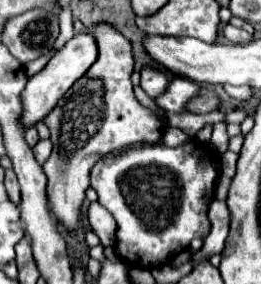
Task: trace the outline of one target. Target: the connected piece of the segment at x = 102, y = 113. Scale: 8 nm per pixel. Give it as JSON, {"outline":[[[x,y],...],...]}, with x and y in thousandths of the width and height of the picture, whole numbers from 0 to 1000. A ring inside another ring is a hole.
{"outline":[[[368,81],[345,95],[345,116],[375,165],[368,222],[261,313],[261,327],[169,419],[199,468],[192,496],[207,504],[199,546],[169,574],[192,743],[261,813],[284,813],[307,771],[307,722],[322,673],[337,665],[360,574],[406,546],[429,546],[429,532],[452,539],[483,525],[490,511],[598,504],[621,489],[628,461],[605,412],[575,384],[544,377],[506,327],[506,151],[452,102],[421,95],[421,81]]]}

